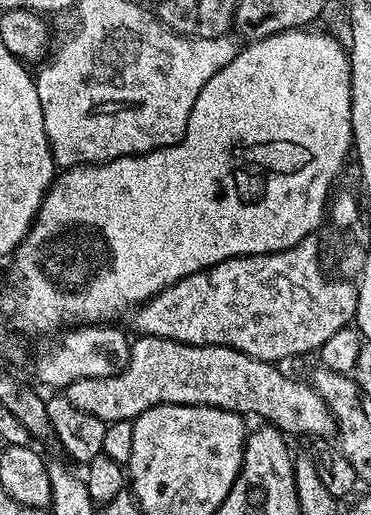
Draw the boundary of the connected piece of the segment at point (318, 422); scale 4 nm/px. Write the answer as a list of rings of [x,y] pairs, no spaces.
[[[144,336],[135,339],[130,345],[130,361],[128,366],[124,366],[124,370],[120,370],[120,374],[116,374],[112,378],[84,378],[72,382],[64,390],[64,394],[68,398],[68,402],[73,402],[78,409],[84,410],[87,414],[92,414],[95,418],[100,418],[106,421],[107,424],[112,422],[120,422],[121,420],[135,420],[140,414],[144,414],[144,410],[148,410],[152,406],[160,406],[161,404],[203,404],[209,408],[223,408],[229,412],[236,412],[239,414],[247,414],[251,412],[254,416],[263,416],[267,425],[273,426],[279,432],[285,434],[287,437],[293,436],[318,436],[314,438],[330,438],[335,435],[336,429],[334,427],[334,415],[328,410],[328,406],[324,402],[324,398],[320,398],[320,394],[314,389],[313,383],[306,382],[301,384],[298,380],[293,380],[290,376],[285,376],[281,372],[277,363],[268,360],[257,360],[248,354],[244,354],[235,348],[225,348],[224,346],[216,346],[215,344],[181,344],[175,340],[165,340],[163,336]]]

